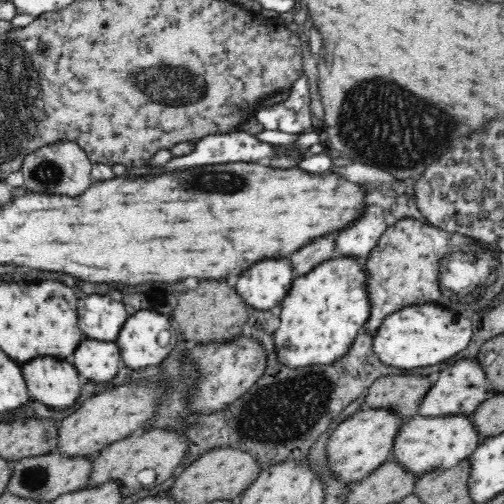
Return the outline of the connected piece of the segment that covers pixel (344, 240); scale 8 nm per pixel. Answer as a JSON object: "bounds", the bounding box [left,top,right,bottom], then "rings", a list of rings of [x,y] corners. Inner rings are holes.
{"bounds":[336,204,388,264],"rings":[[[370,204],[356,222],[338,232],[336,248],[340,256],[358,256],[362,264],[366,264],[366,256],[372,252],[372,248],[378,244],[378,238],[388,227],[384,210],[376,204]]]}

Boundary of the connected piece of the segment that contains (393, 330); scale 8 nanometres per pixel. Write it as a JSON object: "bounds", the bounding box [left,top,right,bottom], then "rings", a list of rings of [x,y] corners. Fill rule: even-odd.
{"bounds":[374,304,472,368],"rings":[[[434,304],[406,306],[384,318],[374,336],[374,352],[384,364],[396,368],[420,368],[434,366],[444,358],[452,358],[471,342],[472,324],[456,312],[442,310]]]}

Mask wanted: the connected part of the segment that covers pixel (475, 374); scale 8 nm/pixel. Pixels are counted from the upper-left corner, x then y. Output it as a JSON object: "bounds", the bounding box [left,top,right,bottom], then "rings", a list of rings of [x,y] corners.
{"bounds":[417,357,491,417],"rings":[[[476,357],[474,360],[458,360],[456,364],[452,364],[440,372],[438,381],[429,388],[417,412],[427,417],[454,414],[469,416],[481,402],[491,395],[488,382],[487,374]]]}

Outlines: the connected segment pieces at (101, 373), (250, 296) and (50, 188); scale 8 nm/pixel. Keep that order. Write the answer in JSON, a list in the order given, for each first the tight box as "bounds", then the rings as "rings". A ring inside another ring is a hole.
[{"bounds":[74,338,123,383],"rings":[[[82,338],[74,352],[74,366],[83,380],[103,383],[112,382],[123,358],[115,342]]]},{"bounds":[236,258,296,310],"rings":[[[268,258],[250,266],[236,282],[238,294],[258,310],[271,310],[289,293],[296,276],[286,258]]]},{"bounds":[21,140,92,196],"rings":[[[64,140],[38,148],[37,151],[26,155],[21,171],[26,188],[34,192],[78,196],[92,184],[90,182],[92,164],[86,151],[77,142]]]}]

